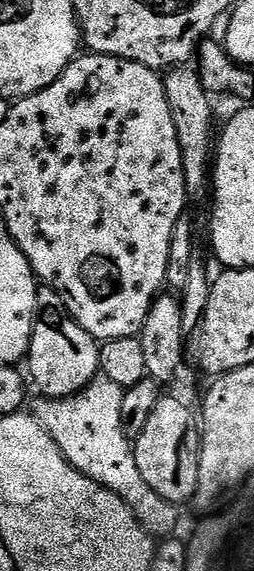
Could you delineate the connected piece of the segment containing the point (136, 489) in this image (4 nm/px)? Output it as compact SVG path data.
M99 376L93 378L78 394L67 398L42 398L39 401L36 417L45 428L48 436L56 440L56 448L84 476L96 480L104 488L116 492L136 516L136 520L155 539L161 540L173 535L180 510L175 503L156 496L152 488L140 476L140 467L136 465L136 456L132 439L125 434L121 423L121 408L124 403L124 390L120 384Z

